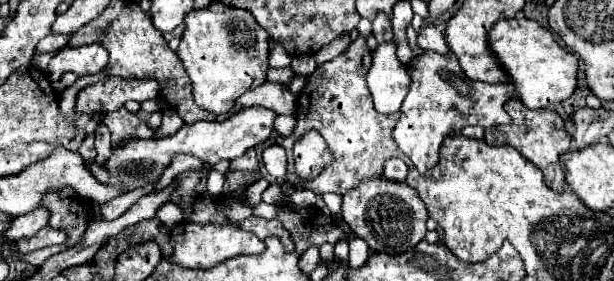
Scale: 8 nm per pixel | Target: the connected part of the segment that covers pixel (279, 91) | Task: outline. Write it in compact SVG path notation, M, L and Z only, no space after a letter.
M263 83L263 85L243 93L243 97L239 97L239 101L235 105L239 105L241 109L253 107L253 105L263 105L263 107L273 109L275 113L293 115L295 113L295 95L287 89L283 89L279 83Z

